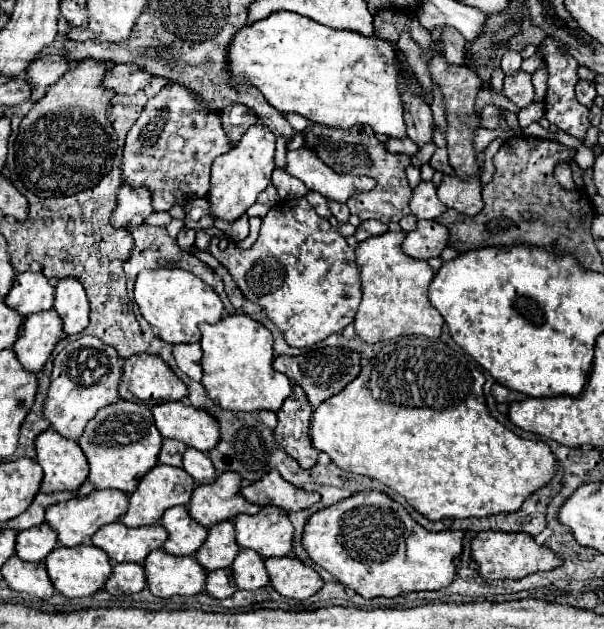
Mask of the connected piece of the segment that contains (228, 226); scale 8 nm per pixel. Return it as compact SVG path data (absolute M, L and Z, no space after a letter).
M243 213L237 221L233 221L233 223L227 223L227 221L221 221L221 219L217 219L215 221L215 225L217 225L217 229L221 231L221 233L225 233L227 237L233 237L235 241L243 241L247 235L249 235L249 221L247 221L249 217L247 217L247 213Z

